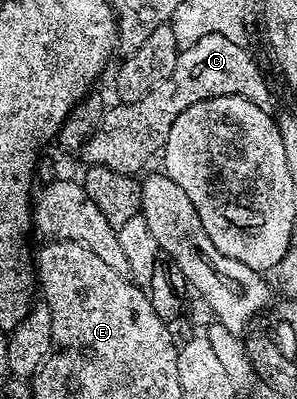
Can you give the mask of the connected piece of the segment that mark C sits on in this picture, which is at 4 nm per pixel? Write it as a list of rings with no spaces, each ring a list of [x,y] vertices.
[[[207,33],[193,44],[180,49],[173,72],[153,86],[135,102],[116,103],[102,113],[101,123],[84,143],[84,163],[103,166],[122,174],[136,175],[145,162],[162,147],[166,129],[185,108],[222,95],[241,95],[262,111],[274,111],[269,86],[254,58],[242,43],[229,40],[220,33]]]

